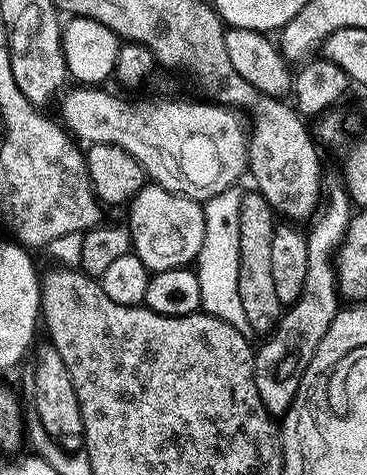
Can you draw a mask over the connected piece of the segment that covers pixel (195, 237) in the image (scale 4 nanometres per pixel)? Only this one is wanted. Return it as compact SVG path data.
M156 184L140 187L130 199L127 229L133 254L150 273L186 267L194 263L204 246L205 218L202 203L165 191Z

